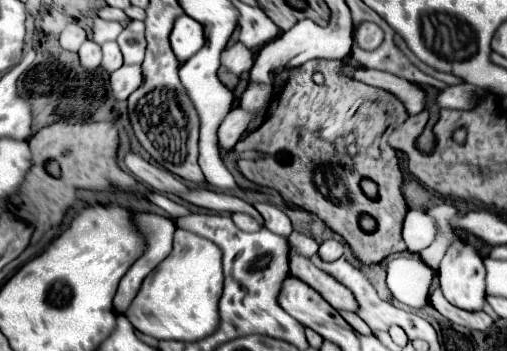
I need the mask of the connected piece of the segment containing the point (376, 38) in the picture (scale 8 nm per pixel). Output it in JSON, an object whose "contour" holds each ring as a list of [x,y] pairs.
{"contour":[[[363,22],[355,30],[355,38],[363,50],[375,50],[383,42],[383,30],[373,22]]]}

